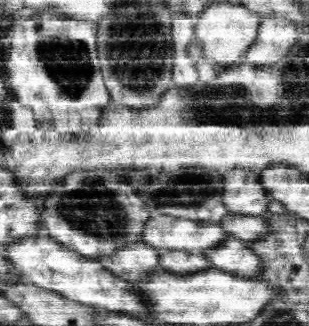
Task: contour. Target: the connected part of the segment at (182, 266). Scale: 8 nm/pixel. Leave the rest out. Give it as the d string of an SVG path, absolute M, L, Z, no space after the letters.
M183 249L164 250L162 254L162 268L171 273L189 275L210 269L212 263L202 251L188 251Z

